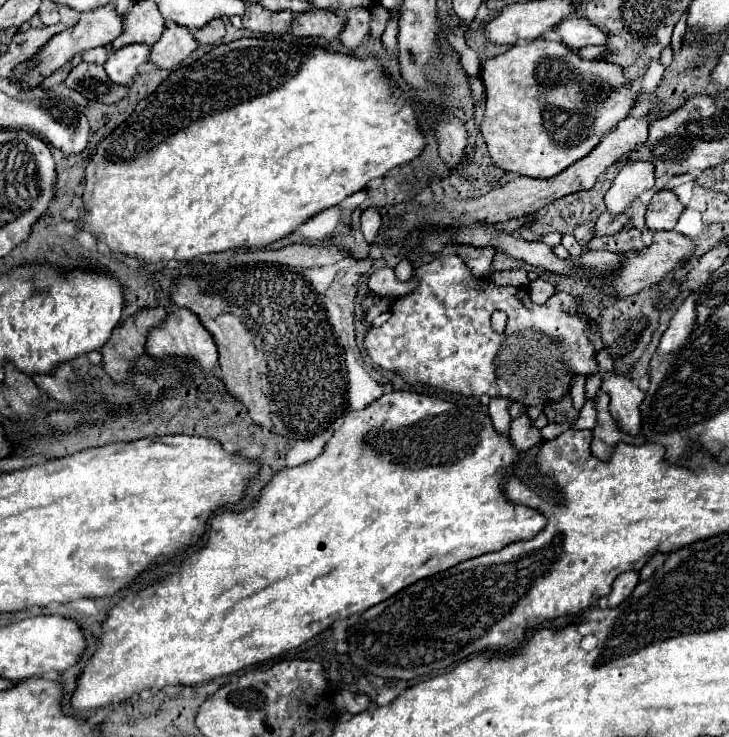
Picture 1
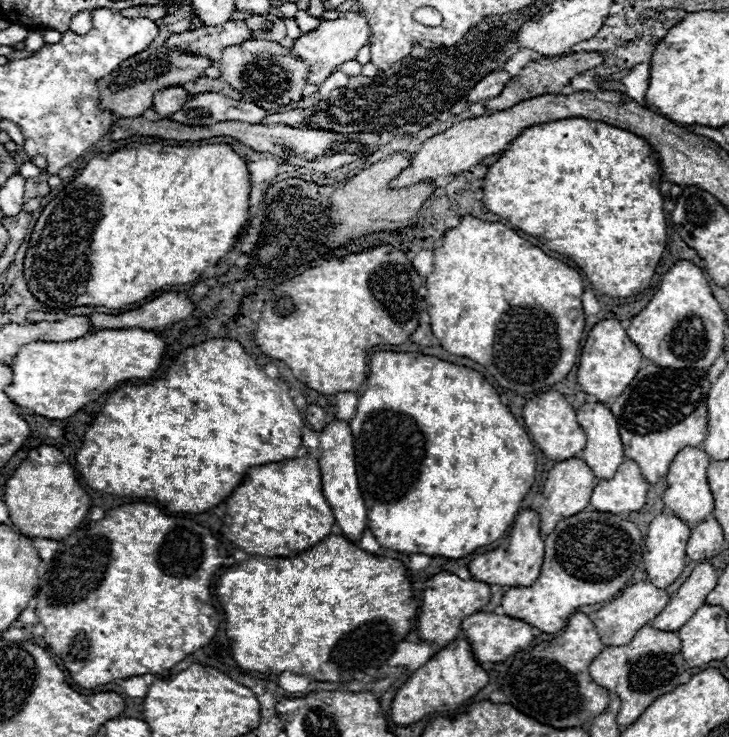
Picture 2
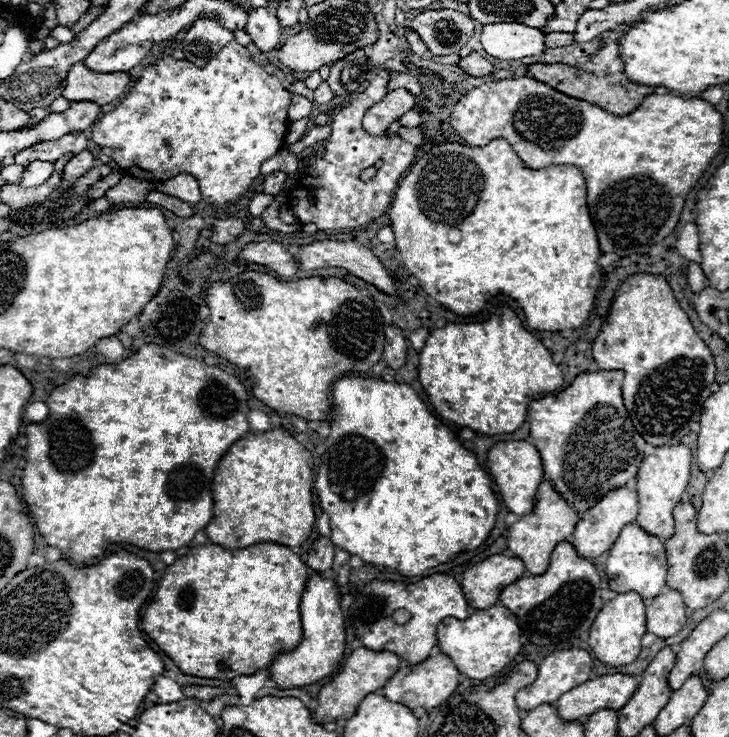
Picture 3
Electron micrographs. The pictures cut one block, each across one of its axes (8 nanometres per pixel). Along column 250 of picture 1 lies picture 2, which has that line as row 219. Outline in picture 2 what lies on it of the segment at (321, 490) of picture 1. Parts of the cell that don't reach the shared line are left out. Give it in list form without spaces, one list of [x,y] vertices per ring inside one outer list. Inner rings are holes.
[[[558,120],[554,124],[540,124],[534,128],[528,128],[526,132],[522,132],[522,136],[518,136],[510,148],[498,158],[498,162],[492,164],[492,168],[488,170],[486,178],[484,178],[484,206],[492,212],[498,214],[502,218],[506,218],[508,222],[512,222],[516,228],[524,230],[530,236],[536,236],[546,248],[570,258],[574,264],[580,266],[580,270],[584,272],[584,276],[590,280],[590,284],[600,290],[602,294],[614,296],[614,298],[628,298],[634,294],[640,294],[642,290],[648,288],[654,270],[662,258],[662,252],[666,248],[666,218],[664,218],[664,198],[660,194],[658,188],[660,182],[660,168],[658,168],[658,158],[654,154],[654,150],[640,138],[634,136],[630,132],[622,132],[618,128],[610,128],[610,124],[598,124],[598,122],[590,122],[590,120]]]

